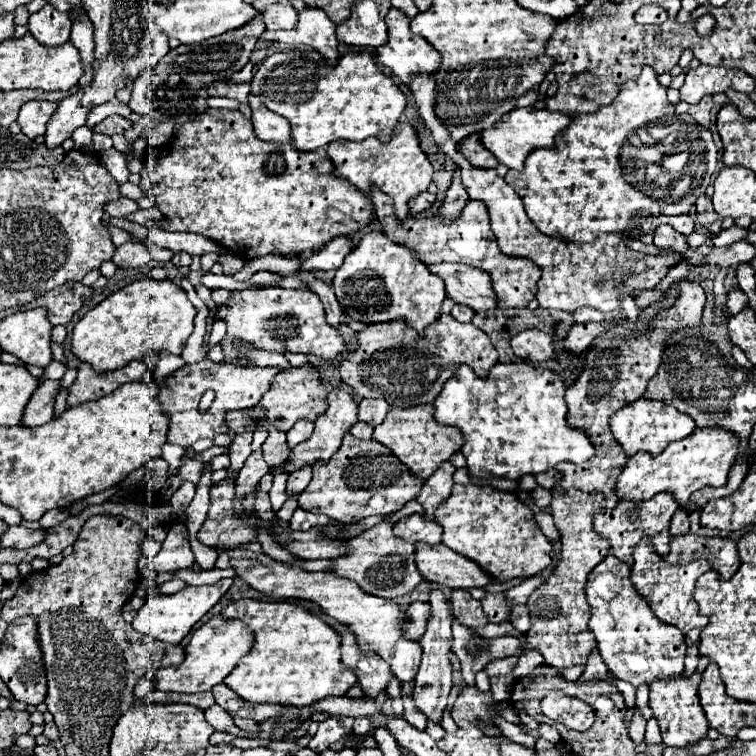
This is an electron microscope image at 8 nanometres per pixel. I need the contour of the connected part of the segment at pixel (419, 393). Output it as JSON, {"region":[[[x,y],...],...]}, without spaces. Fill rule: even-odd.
{"region":[[[440,315],[426,329],[426,333],[422,333],[422,337],[410,325],[406,325],[404,319],[374,323],[358,333],[360,345],[356,351],[346,355],[340,365],[340,375],[350,387],[354,387],[358,397],[382,397],[392,407],[414,407],[422,403],[432,403],[440,395],[450,373],[458,369],[458,365],[466,363],[478,377],[488,377],[490,369],[498,363],[498,353],[494,345],[490,345],[486,361],[478,357],[478,349],[486,349],[486,345],[478,341],[478,333],[482,333],[482,337],[490,341],[490,337],[482,329],[474,327],[472,323],[458,323],[456,319],[452,319],[452,315]],[[450,353],[458,353],[462,361],[458,361],[456,365],[456,357],[452,357]]]}

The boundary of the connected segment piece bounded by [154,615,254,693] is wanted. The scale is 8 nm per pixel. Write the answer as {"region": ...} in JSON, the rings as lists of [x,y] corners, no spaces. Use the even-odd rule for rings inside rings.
{"region":[[[222,615],[212,617],[200,629],[194,631],[190,643],[186,645],[186,657],[180,665],[170,665],[158,669],[156,687],[160,691],[178,691],[178,693],[196,693],[196,691],[210,691],[212,685],[222,683],[228,673],[238,665],[240,657],[246,655],[254,645],[252,631],[240,619],[224,619]]]}

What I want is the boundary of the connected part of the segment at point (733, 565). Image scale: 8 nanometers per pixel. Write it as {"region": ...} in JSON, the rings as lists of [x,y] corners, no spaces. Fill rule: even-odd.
{"region":[[[694,533],[676,535],[670,541],[670,553],[666,557],[672,565],[682,565],[694,559],[708,559],[712,567],[722,575],[730,577],[738,571],[740,557],[736,541],[730,537],[702,537]]]}

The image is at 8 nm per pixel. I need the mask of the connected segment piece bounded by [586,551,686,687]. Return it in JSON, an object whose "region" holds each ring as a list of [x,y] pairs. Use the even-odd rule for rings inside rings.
{"region":[[[612,551],[588,575],[586,597],[592,607],[588,627],[596,637],[604,663],[616,677],[638,687],[642,683],[674,677],[684,671],[686,645],[682,631],[654,617],[644,597],[630,581],[630,567],[622,563]]]}

